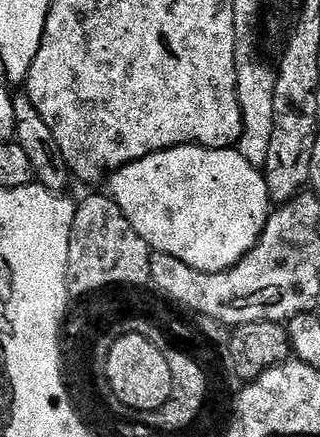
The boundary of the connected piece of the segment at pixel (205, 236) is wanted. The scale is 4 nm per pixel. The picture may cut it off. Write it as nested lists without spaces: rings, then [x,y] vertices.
[[[179,144],[162,152],[132,160],[108,177],[108,195],[127,214],[127,222],[139,230],[154,253],[162,252],[187,262],[200,272],[221,272],[237,264],[256,246],[261,232],[269,220],[271,201],[262,169],[256,168],[233,146],[206,148],[200,144]]]

